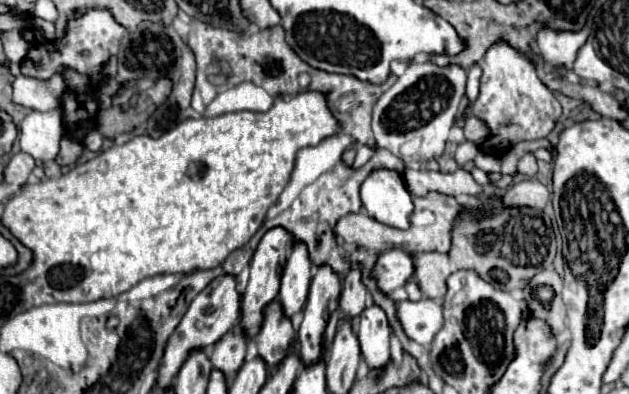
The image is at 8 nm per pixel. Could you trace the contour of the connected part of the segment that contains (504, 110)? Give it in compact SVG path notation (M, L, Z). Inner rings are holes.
M501 41L485 53L479 67L483 69L483 77L479 97L473 105L473 115L489 129L489 137L483 141L485 149L495 151L495 155L503 155L521 141L537 141L551 133L561 117L561 105L537 77L531 59Z

